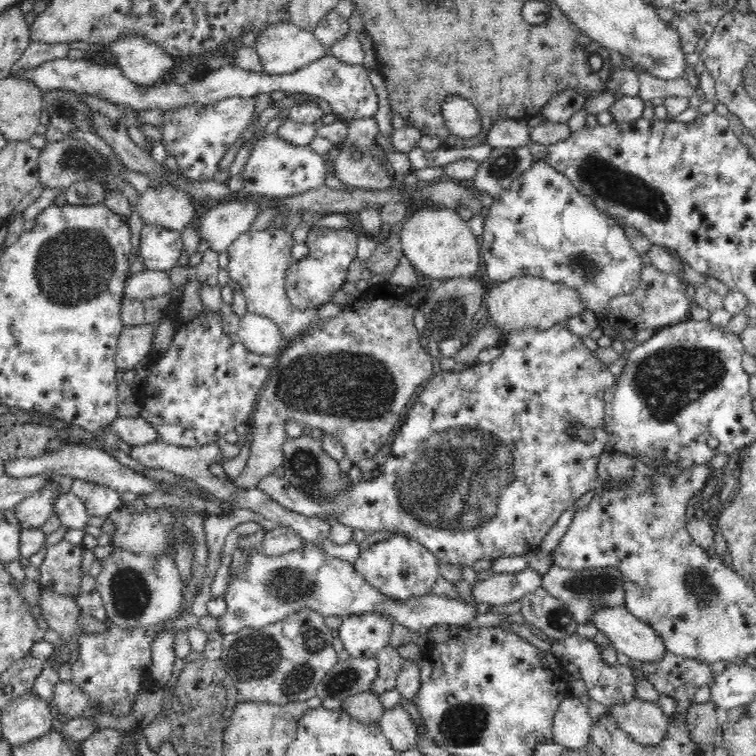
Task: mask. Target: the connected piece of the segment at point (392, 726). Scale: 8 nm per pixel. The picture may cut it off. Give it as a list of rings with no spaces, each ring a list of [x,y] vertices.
[[[400,703],[384,710],[378,723],[395,751],[404,752],[416,748],[417,726],[412,714]]]

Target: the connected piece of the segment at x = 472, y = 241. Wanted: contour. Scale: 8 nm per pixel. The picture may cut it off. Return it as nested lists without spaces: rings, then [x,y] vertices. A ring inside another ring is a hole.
[[[432,208],[416,211],[403,222],[399,237],[403,254],[427,281],[435,283],[452,277],[482,275],[480,246],[476,245],[481,239],[472,236],[468,223],[463,221],[458,211]]]

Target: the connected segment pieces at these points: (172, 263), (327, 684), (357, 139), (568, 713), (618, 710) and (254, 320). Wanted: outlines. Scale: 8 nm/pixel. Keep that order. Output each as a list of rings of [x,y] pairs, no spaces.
[[[143,226],[140,255],[148,270],[171,270],[183,261],[181,231],[163,226]]]
[[[375,657],[354,658],[338,661],[317,686],[317,696],[346,700],[349,696],[370,691],[376,682],[379,664]]]
[[[372,118],[356,119],[348,124],[348,134],[342,142],[345,156],[338,156],[333,160],[333,174],[343,184],[359,186],[361,189],[383,189],[393,186],[392,174],[380,161],[373,158],[372,148],[378,131],[378,122]]]
[[[566,697],[553,716],[552,740],[569,750],[582,750],[591,742],[592,718],[578,697]]]
[[[636,698],[630,704],[616,706],[609,712],[618,721],[618,727],[624,729],[632,740],[640,742],[641,745],[656,746],[666,738],[670,718],[658,704]]]
[[[248,312],[240,317],[237,336],[250,352],[265,356],[278,356],[285,345],[274,322]]]

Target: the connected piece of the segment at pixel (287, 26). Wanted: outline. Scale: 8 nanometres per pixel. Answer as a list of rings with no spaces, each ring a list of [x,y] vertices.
[[[278,21],[265,26],[264,30],[259,30],[255,38],[251,39],[250,46],[258,53],[263,70],[270,74],[290,74],[330,53],[328,48],[324,48],[315,40],[311,32],[300,30],[288,21]]]

